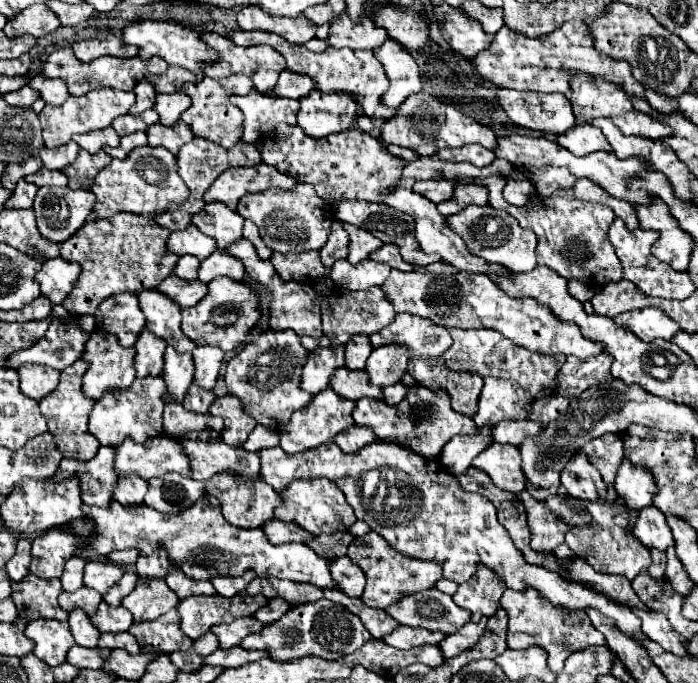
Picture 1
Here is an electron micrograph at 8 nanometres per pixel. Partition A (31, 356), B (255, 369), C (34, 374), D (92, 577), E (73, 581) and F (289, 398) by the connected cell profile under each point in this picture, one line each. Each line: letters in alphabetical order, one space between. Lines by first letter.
A
B F
C
D
E

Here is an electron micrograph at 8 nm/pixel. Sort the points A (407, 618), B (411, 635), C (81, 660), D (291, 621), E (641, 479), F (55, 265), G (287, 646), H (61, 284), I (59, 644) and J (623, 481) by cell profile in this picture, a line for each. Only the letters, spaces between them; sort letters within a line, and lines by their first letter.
A
B
C
D G
E J
F H
I

